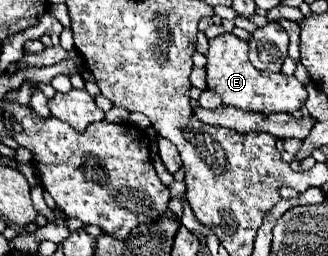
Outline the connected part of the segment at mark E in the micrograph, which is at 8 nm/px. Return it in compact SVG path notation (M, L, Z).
M222 34L210 40L210 48L206 52L206 86L214 94L222 98L224 106L234 106L246 112L258 114L274 114L274 112L296 112L306 104L308 92L306 86L298 82L296 76L288 76L284 72L260 72L248 60L248 46L244 40L234 34Z

